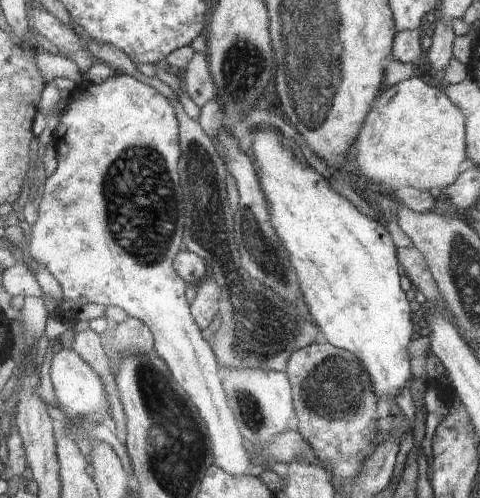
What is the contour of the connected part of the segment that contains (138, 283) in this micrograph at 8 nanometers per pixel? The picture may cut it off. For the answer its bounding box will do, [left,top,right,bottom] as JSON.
[26,72,259,477]

